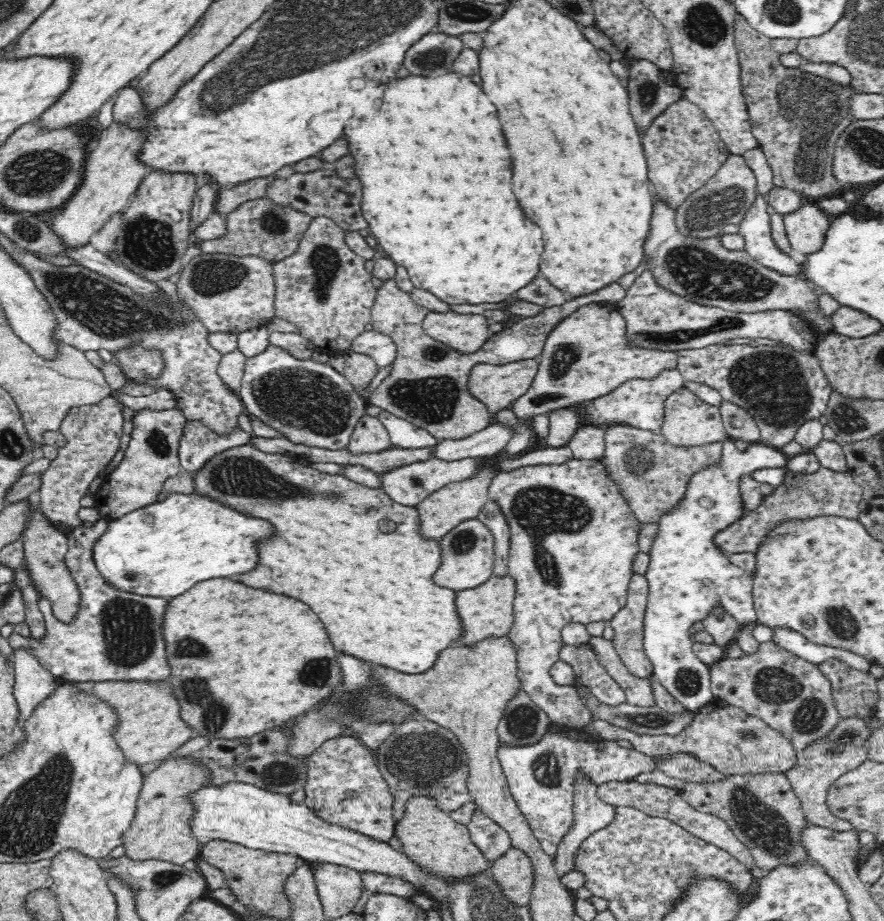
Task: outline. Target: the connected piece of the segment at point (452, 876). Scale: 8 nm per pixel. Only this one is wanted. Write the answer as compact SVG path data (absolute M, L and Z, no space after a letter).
M414 796L406 804L404 818L396 824L395 836L402 842L403 853L429 876L443 878L443 882L458 882L489 871L491 861L471 841L469 830L454 822L448 812L437 809L433 800Z

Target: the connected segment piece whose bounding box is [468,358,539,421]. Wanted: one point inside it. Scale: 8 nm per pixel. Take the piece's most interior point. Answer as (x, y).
(497, 387)

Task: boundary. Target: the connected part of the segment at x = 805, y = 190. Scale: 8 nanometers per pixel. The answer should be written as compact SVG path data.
M740 14L735 19L734 33L741 69L740 88L749 113L751 133L766 155L772 169L773 183L808 198L824 197L840 188L845 189L845 185L833 176L831 166L838 136L855 120L849 108L849 99L854 90L850 85L838 84L803 72L799 67L789 68L781 64L781 54L771 48L771 39L758 33Z

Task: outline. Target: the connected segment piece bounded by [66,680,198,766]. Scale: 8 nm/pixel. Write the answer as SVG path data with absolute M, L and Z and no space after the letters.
M69 681L78 692L105 702L115 712L111 735L126 761L136 766L151 766L168 759L188 739L198 736L182 722L177 700L171 694L169 681L164 682L92 682Z

